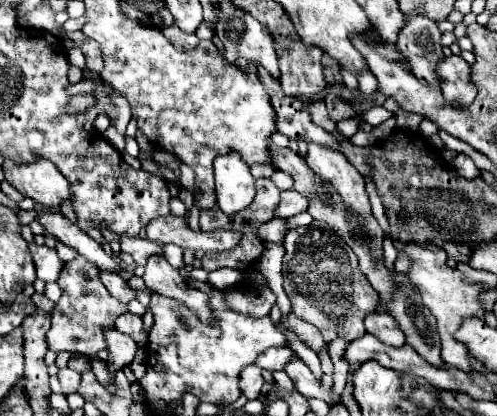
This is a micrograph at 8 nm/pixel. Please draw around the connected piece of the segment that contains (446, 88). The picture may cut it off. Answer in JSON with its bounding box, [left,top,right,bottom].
[436,55,476,105]

